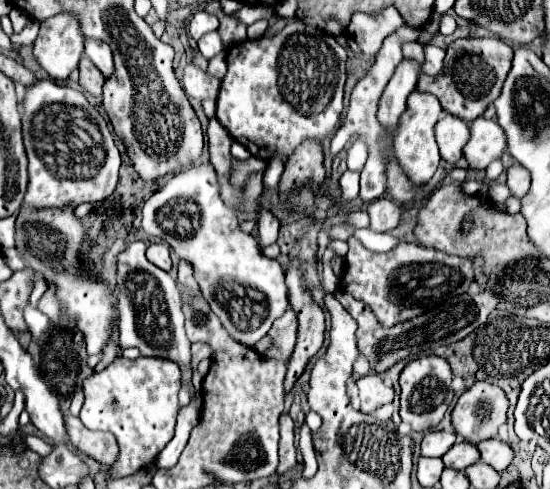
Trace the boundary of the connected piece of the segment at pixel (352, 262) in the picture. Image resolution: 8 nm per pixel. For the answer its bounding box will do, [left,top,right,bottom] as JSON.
[341,236,475,326]

